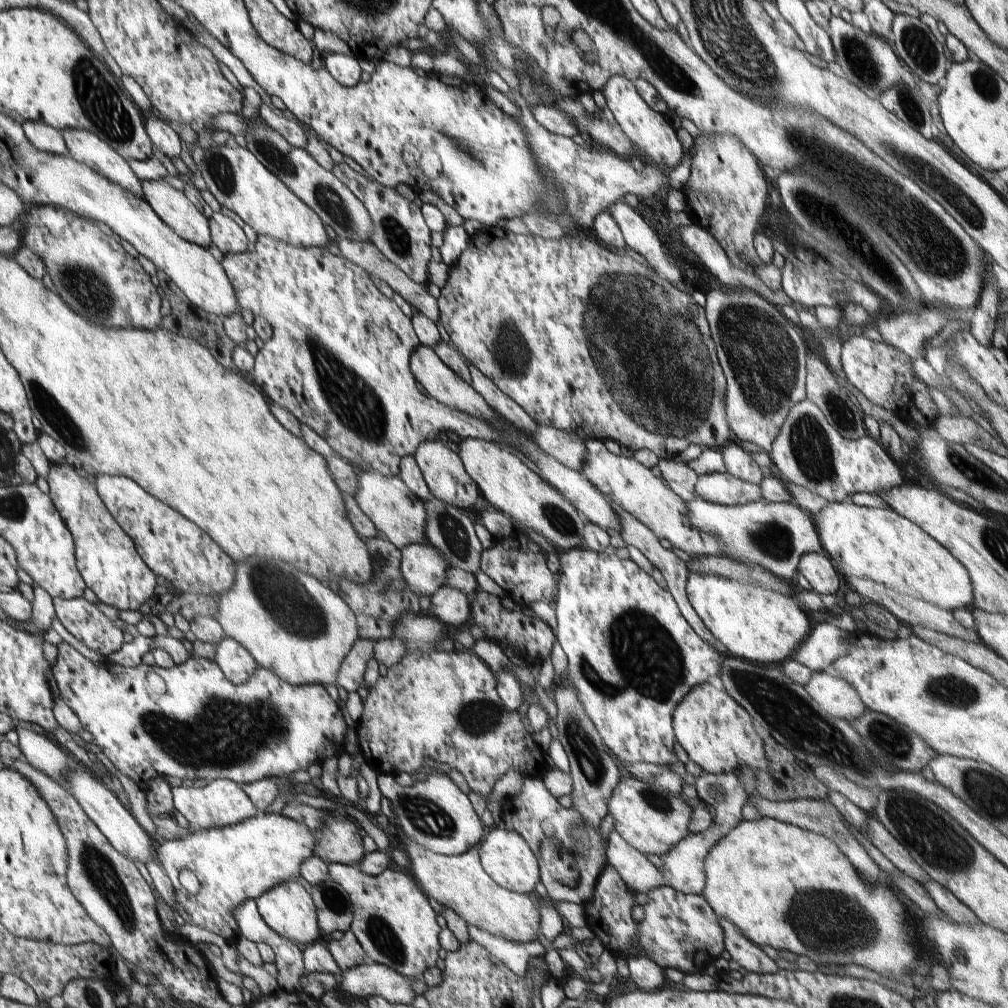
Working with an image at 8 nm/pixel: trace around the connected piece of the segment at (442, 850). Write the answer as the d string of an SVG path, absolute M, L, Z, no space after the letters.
M377 774L377 788L381 790L381 796L391 802L391 810L397 816L393 828L399 834L443 856L459 856L479 844L483 822L475 814L467 796L445 774L415 776L415 784L409 788L401 788L393 780L395 778L389 774Z

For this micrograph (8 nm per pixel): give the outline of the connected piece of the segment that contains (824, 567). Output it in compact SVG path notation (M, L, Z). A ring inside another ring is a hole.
M823 552L803 554L799 558L797 570L809 582L811 592L831 594L831 596L837 592L837 586L839 586L837 570L831 566L831 560L827 560Z

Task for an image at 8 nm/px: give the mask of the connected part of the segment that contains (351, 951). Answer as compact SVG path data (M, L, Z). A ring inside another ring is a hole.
M349 928L343 932L341 940L327 938L325 946L329 948L329 952L331 952L333 960L337 962L337 966L341 968L341 972L345 972L349 968L355 968L355 966L361 966L363 962L367 962L363 948L359 946L359 942L355 940L355 936L353 936L353 932Z

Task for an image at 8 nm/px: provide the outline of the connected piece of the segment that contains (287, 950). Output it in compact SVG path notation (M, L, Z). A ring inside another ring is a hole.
M245 900L233 910L233 918L239 926L239 934L255 944L265 942L273 954L275 960L273 964L277 966L277 984L281 990L289 990L299 994L301 992L301 978L305 976L305 966L303 966L303 948L299 948L295 942L289 938L279 936L273 932L263 918L257 912L257 906L253 900Z

